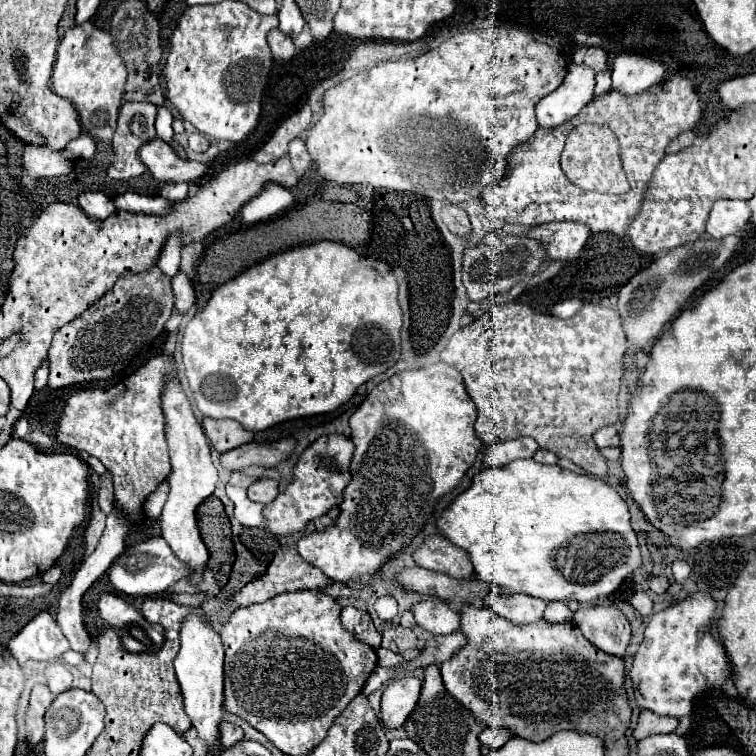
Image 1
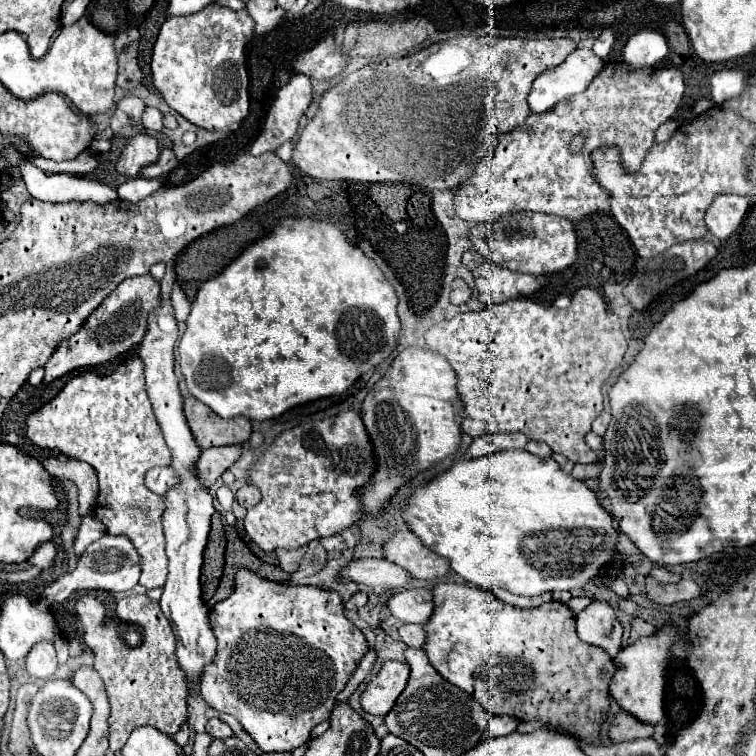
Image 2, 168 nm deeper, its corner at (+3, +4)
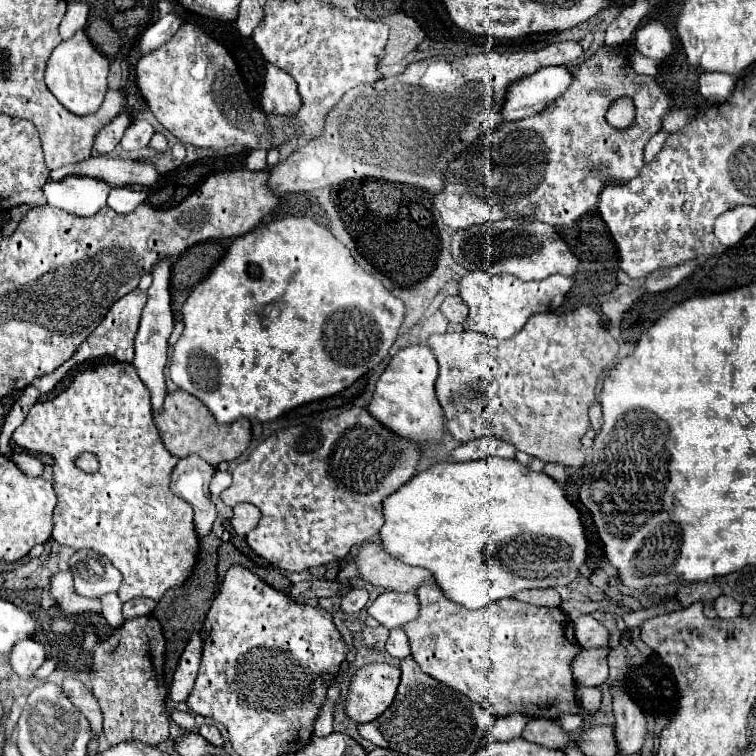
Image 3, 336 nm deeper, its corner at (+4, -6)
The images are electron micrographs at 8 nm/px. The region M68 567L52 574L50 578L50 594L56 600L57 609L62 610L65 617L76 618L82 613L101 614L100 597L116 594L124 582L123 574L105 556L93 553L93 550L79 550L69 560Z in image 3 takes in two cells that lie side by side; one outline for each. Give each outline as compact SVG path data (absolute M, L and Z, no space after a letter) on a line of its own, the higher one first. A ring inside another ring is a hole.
M79 550L69 560L75 592L80 597L97 598L116 594L124 582L123 574L105 556L93 550Z
M63 567L60 572L52 574L50 586L50 594L56 600L56 607L62 610L65 617L76 618L88 611L101 614L102 604L97 598L80 597L75 592L70 568Z

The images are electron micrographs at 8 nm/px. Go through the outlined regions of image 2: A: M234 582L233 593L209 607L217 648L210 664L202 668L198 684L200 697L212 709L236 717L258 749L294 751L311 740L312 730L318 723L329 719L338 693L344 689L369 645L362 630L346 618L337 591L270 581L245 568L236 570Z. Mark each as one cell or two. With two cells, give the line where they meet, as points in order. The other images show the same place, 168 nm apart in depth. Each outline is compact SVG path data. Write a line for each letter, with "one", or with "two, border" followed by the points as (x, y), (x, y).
A: one

